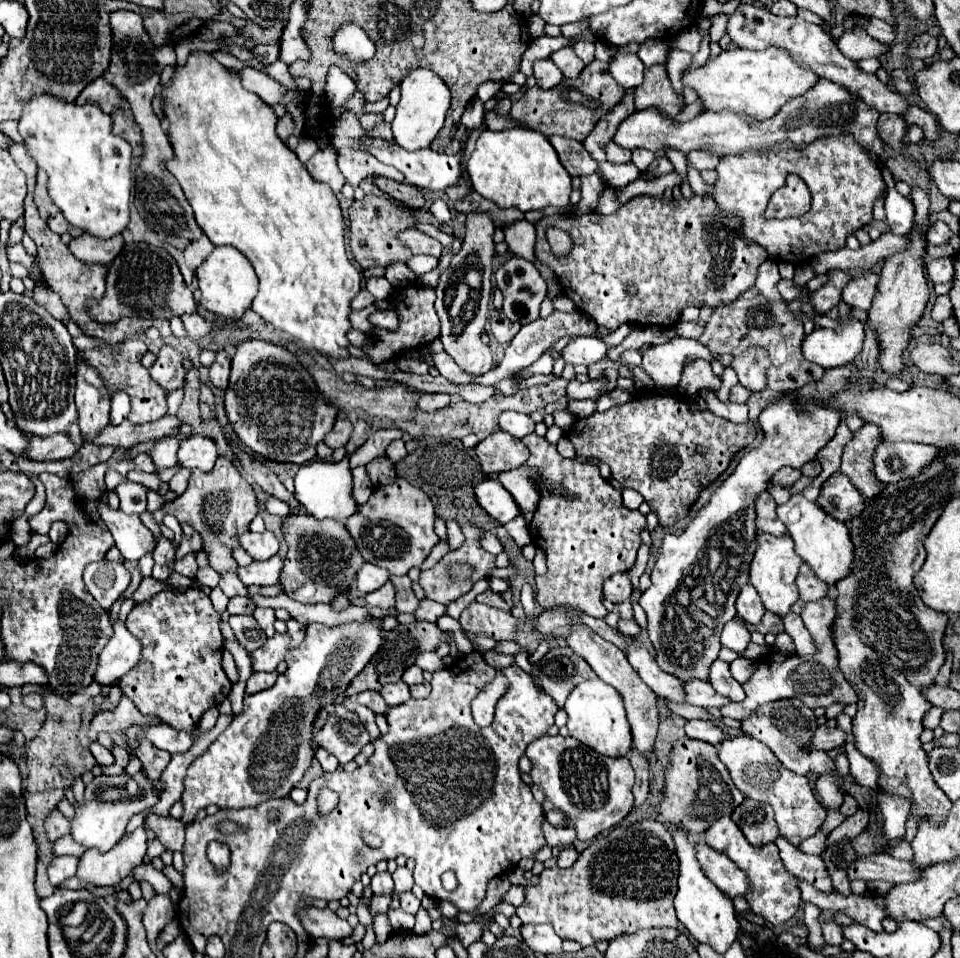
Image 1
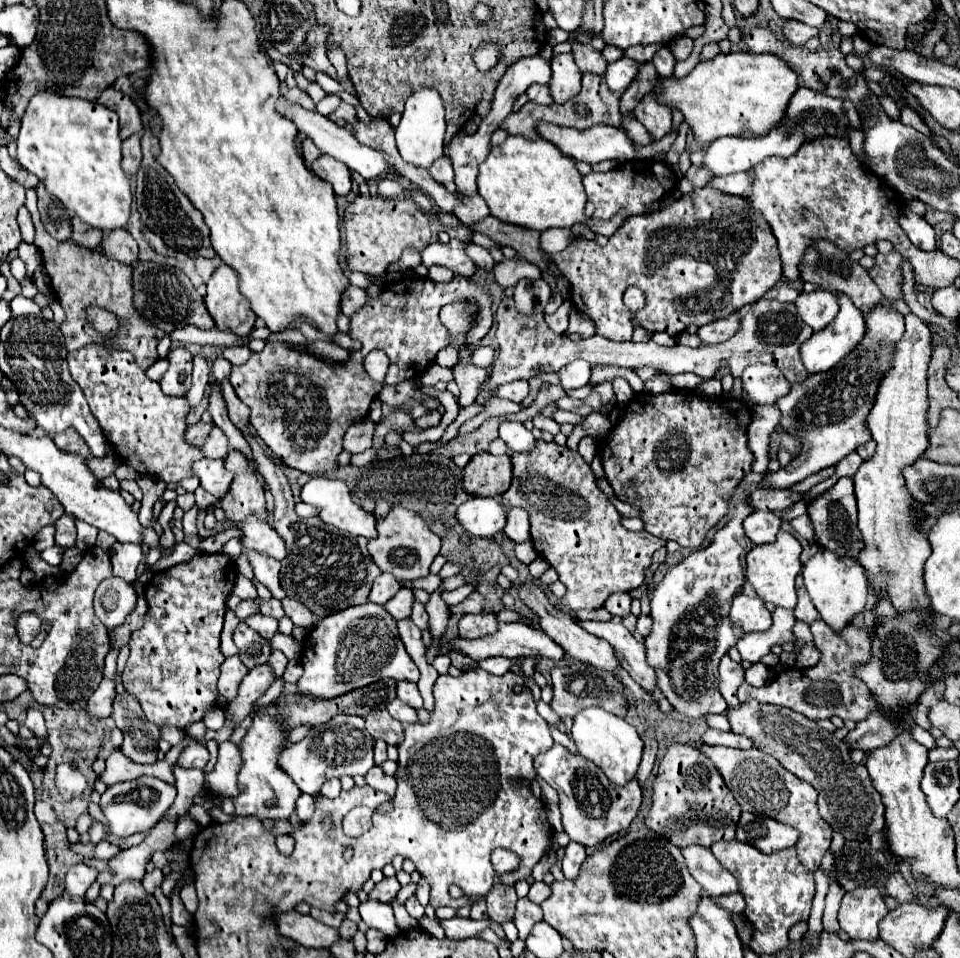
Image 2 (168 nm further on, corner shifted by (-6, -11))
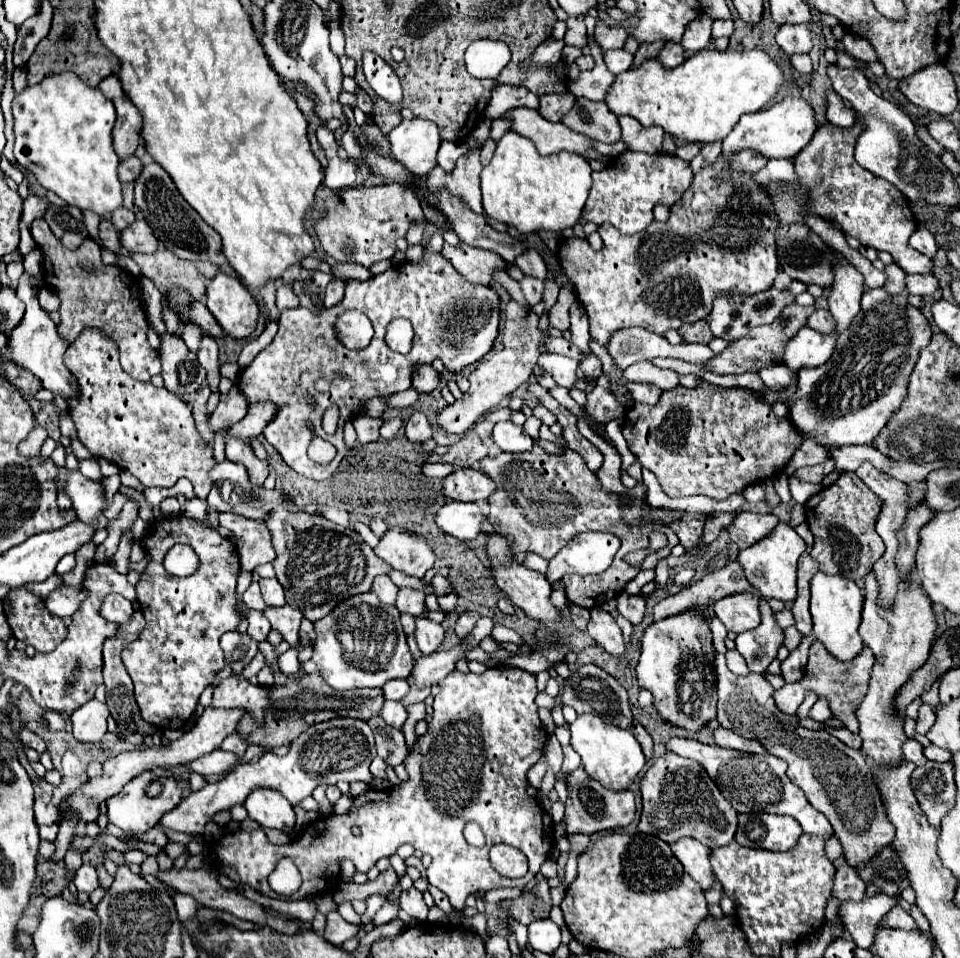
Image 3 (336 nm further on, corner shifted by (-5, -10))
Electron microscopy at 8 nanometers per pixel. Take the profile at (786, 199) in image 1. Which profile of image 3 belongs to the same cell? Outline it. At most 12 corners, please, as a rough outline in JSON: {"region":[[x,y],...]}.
{"region":[[695,174],[667,222],[557,256],[591,340],[659,336],[771,288],[753,174]]}

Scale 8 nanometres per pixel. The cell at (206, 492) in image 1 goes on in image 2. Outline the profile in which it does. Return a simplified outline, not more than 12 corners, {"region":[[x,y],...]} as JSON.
{"region":[[238,451],[224,466],[234,473],[220,501],[226,519],[242,525],[250,513],[266,519],[264,485]]}

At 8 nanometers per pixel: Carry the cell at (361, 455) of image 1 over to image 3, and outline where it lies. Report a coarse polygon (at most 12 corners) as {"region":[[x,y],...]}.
{"region":[[410,387],[388,396],[389,408],[414,405],[420,394]]}

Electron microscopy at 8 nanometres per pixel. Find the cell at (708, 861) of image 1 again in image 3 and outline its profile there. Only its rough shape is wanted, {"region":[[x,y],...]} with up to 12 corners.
{"region":[[693,838],[671,844],[687,874],[703,890],[717,882],[711,850]]}

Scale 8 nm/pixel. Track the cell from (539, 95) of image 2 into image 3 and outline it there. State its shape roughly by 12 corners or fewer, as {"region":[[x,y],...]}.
{"region":[[497,86],[487,116],[525,106],[539,108],[539,96],[525,86]]}

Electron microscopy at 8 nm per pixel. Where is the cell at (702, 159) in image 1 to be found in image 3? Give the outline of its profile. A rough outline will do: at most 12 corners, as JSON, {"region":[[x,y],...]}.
{"region":[[803,98],[745,114],[723,140],[729,158],[749,148],[791,160],[817,124]]}

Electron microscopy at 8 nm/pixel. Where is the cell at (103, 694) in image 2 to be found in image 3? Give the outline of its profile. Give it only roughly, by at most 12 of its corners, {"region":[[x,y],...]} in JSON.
{"region":[[97,698],[71,714],[75,738],[99,742],[109,710]]}

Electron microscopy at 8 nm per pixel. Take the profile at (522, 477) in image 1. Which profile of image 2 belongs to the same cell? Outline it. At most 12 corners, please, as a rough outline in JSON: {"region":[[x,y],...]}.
{"region":[[522,509],[508,513],[504,533],[514,543],[530,541],[528,513]]}

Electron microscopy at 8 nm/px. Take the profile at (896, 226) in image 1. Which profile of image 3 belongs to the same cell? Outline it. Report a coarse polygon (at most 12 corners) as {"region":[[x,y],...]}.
{"region":[[917,224],[911,246],[933,258],[937,252],[935,236]]}

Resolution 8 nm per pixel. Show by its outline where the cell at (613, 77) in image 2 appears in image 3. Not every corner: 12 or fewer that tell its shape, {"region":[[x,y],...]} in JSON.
{"region":[[625,50],[605,52],[605,64],[613,74],[627,72],[633,54]]}

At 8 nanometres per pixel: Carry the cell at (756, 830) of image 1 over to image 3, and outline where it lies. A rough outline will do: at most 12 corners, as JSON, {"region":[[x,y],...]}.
{"region":[[739,814],[735,840],[785,852],[801,826],[791,816]]}

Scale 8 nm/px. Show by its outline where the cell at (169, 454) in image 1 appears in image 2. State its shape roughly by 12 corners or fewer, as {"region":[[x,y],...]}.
{"region":[[218,427],[200,447],[206,457],[224,459],[228,439]]}

